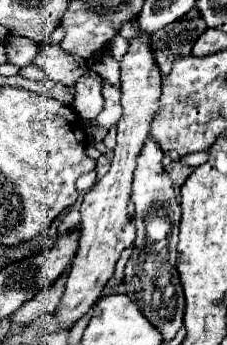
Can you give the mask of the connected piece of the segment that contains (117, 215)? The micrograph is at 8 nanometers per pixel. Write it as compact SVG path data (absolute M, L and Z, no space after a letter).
M139 31L139 35L129 41L129 51L125 53L119 65L121 65L123 117L117 123L117 147L113 151L115 157L113 157L109 173L101 181L97 181L95 187L87 191L79 209L83 217L79 249L71 263L65 295L61 299L63 305L55 313L63 325L75 323L79 317L83 317L91 309L91 305L99 299L107 281L113 277L113 271L121 253L127 247L131 247L137 237L137 229L135 225L131 225L127 205L131 197L131 183L133 183L137 153L141 151L141 145L145 137L149 135L153 113L159 109L159 97L161 97L161 73L151 51L151 35Z

